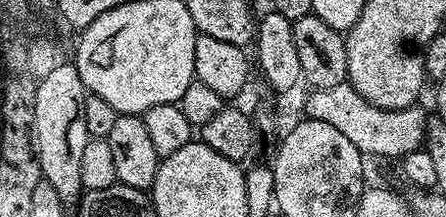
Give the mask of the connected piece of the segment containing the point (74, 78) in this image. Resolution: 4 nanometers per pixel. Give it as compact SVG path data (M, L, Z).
M59 61L45 78L38 80L34 107L34 148L42 180L53 184L63 200L75 200L82 194L81 160L87 146L84 81L73 61Z

